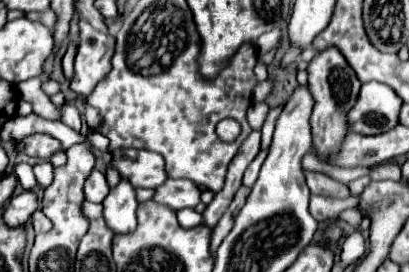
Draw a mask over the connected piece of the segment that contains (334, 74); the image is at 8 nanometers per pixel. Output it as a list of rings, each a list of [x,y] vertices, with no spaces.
[[[324,48],[308,64],[308,90],[316,102],[310,118],[312,144],[320,158],[326,158],[328,154],[340,150],[340,142],[346,136],[346,114],[352,108],[360,86],[362,82],[358,80],[346,58],[338,52],[338,48]]]

